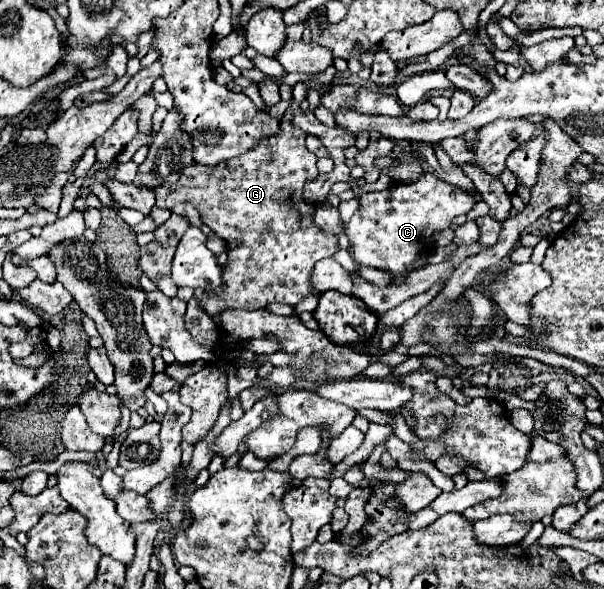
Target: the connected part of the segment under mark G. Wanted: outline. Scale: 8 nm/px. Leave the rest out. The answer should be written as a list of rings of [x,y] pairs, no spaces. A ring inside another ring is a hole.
[[[296,84],[292,88],[292,98],[294,102],[290,104],[286,116],[280,120],[280,130],[276,136],[270,140],[264,140],[256,144],[252,150],[218,162],[214,166],[204,166],[204,164],[190,164],[184,168],[182,176],[178,182],[166,186],[160,186],[154,190],[156,194],[156,206],[164,210],[172,210],[176,202],[190,202],[198,214],[200,220],[212,228],[214,234],[218,234],[228,248],[228,262],[224,266],[224,284],[220,296],[210,296],[202,294],[202,308],[210,314],[216,316],[224,308],[244,308],[244,310],[260,310],[266,308],[270,302],[280,302],[280,304],[298,304],[304,296],[312,294],[312,288],[308,286],[314,264],[326,256],[332,256],[338,252],[338,236],[324,232],[320,226],[314,222],[314,204],[308,204],[302,196],[304,184],[308,180],[314,180],[318,176],[316,170],[316,156],[306,148],[304,140],[306,134],[302,130],[296,130],[292,126],[292,114],[296,108],[300,108],[300,102],[304,100],[306,90],[304,84]]]

